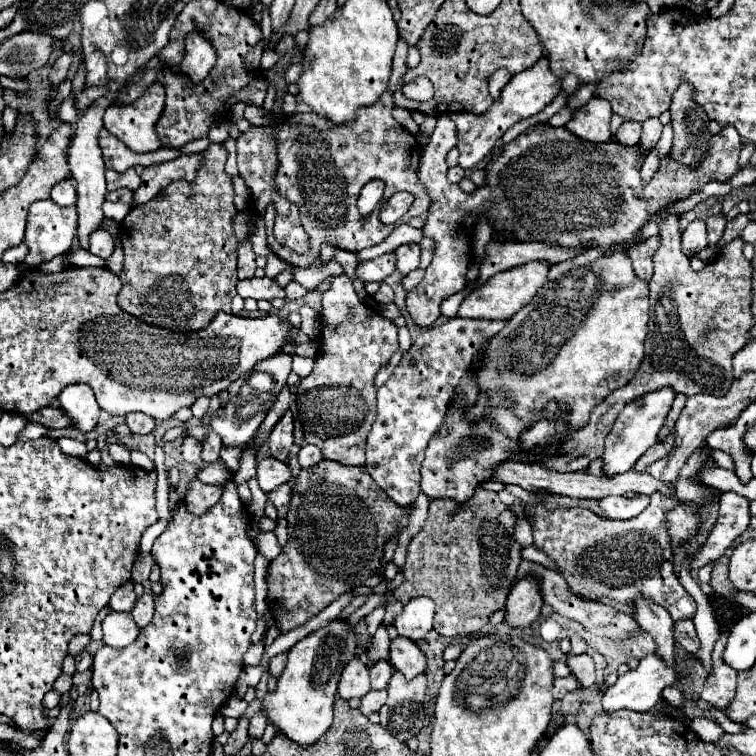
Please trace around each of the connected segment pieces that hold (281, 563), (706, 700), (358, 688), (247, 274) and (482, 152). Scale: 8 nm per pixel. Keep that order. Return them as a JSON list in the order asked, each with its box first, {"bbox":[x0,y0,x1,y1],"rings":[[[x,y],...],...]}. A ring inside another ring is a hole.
[{"bbox":[267,460,413,634],"rings":[[[323,460],[307,470],[301,470],[287,512],[289,542],[269,564],[267,572],[267,606],[281,634],[303,626],[323,608],[327,608],[337,596],[353,590],[357,584],[363,584],[369,576],[373,576],[381,566],[385,544],[395,540],[409,524],[411,508],[413,506],[399,506],[397,502],[391,502],[391,498],[387,498],[383,490],[375,486],[375,480],[367,474],[367,470],[363,470],[363,466],[343,466],[339,462]]]},{"bbox":[699,632,737,710],"rings":[[[727,632],[721,634],[721,638],[715,642],[713,648],[713,672],[707,676],[703,692],[699,694],[699,708],[707,710],[709,706],[719,706],[721,710],[727,708],[727,704],[735,696],[735,686],[737,686],[737,672],[727,668],[723,662],[723,650],[727,644]]]},{"bbox":[339,658,371,700],"rings":[[[353,658],[341,674],[339,680],[339,696],[349,700],[349,698],[363,698],[371,690],[369,686],[369,668],[359,660]]]},{"bbox":[237,240,255,280],"rings":[[[245,240],[239,244],[239,262],[237,262],[237,276],[239,280],[245,280],[245,278],[253,278],[255,276],[255,252],[251,248],[251,242]]]},{"bbox":[451,56,561,170],"rings":[[[543,56],[539,64],[531,66],[531,70],[523,70],[519,74],[515,74],[509,84],[503,88],[499,102],[495,102],[491,106],[491,110],[487,110],[485,114],[463,114],[463,112],[455,112],[451,114],[451,120],[457,124],[457,148],[461,152],[459,156],[459,166],[469,170],[473,168],[477,162],[481,162],[491,148],[495,146],[495,142],[517,122],[541,112],[547,104],[553,102],[553,98],[561,92],[561,80],[551,74],[549,70],[549,58]]]}]

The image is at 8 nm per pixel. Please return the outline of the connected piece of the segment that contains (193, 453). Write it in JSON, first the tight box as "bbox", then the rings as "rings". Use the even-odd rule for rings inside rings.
{"bbox":[181,436,205,466],"rings":[[[187,436],[187,438],[183,440],[183,446],[181,446],[183,460],[187,460],[187,462],[191,462],[191,464],[195,464],[195,466],[203,466],[205,462],[203,462],[203,458],[201,458],[201,452],[203,452],[203,446],[201,446],[201,442],[199,442],[197,438]]]}

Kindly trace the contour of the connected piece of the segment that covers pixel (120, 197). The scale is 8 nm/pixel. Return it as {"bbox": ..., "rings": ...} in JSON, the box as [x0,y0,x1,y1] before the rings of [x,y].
{"bbox":[107,188,133,204],"rings":[[[119,188],[119,190],[115,190],[115,192],[109,192],[109,194],[107,194],[107,200],[131,204],[131,202],[133,202],[133,192],[127,190],[127,188]]]}

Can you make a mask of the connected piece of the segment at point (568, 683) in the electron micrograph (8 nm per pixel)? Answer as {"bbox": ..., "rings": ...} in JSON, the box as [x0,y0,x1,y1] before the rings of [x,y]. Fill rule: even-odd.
{"bbox":[552,675,578,700],"rings":[[[573,675],[565,678],[555,678],[552,688],[553,696],[557,700],[561,700],[566,693],[578,687],[578,682]]]}

